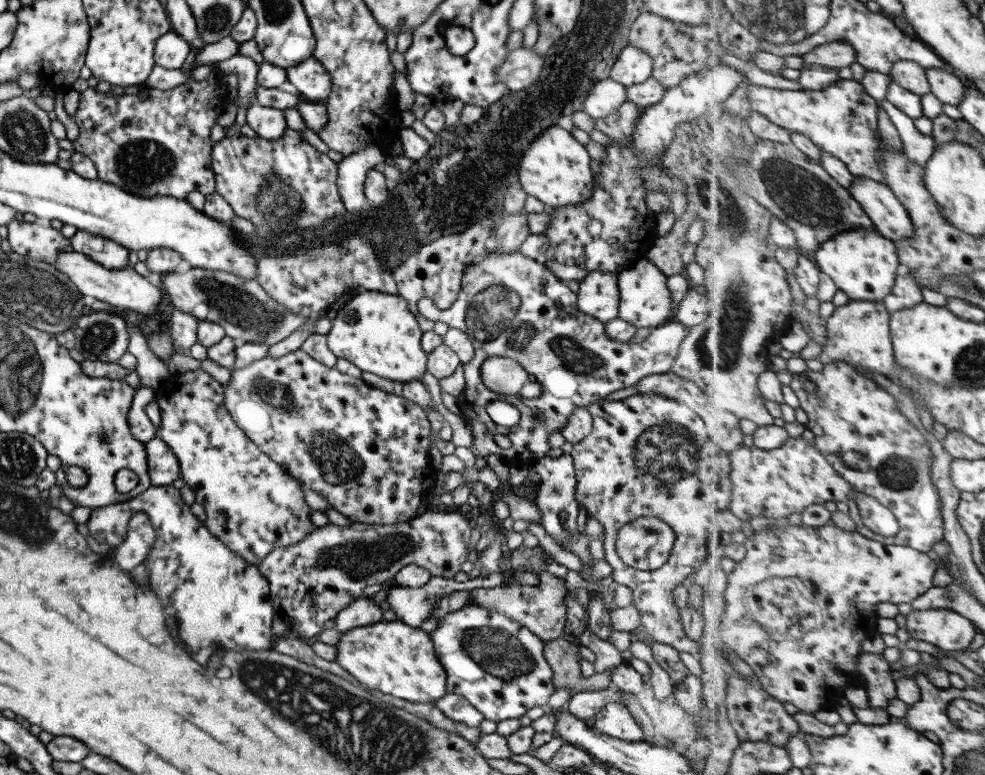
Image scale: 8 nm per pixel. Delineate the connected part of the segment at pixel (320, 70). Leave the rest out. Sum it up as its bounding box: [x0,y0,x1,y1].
[286,56,332,101]

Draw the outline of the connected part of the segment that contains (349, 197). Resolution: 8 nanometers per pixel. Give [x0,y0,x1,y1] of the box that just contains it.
[336,144,387,214]

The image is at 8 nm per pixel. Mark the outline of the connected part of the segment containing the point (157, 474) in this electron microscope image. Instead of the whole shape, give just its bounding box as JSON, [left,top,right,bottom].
[144,436,181,486]

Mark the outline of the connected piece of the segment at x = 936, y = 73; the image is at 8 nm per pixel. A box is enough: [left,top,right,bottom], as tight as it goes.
[928,68,968,106]

